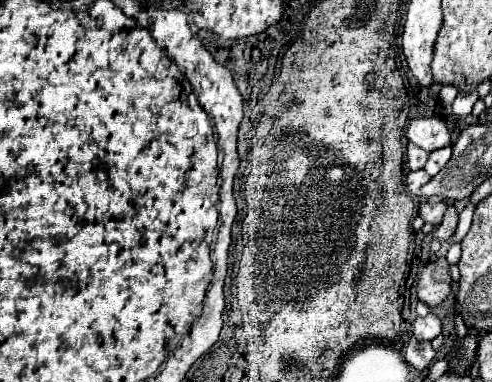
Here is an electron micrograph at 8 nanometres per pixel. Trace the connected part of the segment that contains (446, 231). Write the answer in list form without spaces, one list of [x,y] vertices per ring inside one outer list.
[[[447,206],[445,220],[437,226],[433,238],[439,240],[439,242],[449,242],[449,238],[451,238],[453,232],[455,232],[455,228],[457,228],[457,210],[455,210],[455,206]]]

